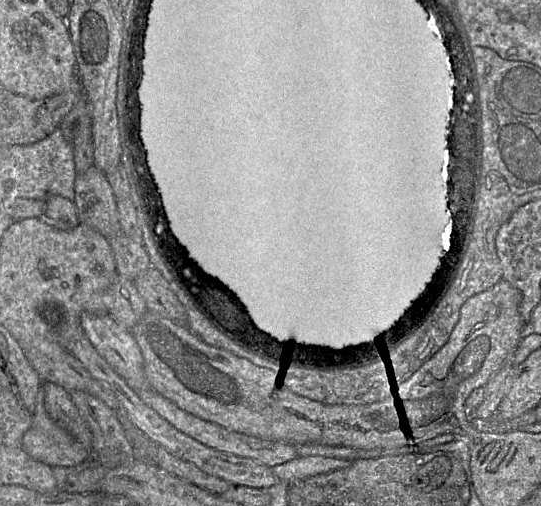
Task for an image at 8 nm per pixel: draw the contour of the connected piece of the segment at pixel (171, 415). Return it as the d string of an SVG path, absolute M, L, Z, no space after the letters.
M152 388L137 390L135 393L146 405L156 411L177 430L218 451L226 452L238 457L249 458L269 467L282 465L298 457L296 445L280 441L260 439L254 436L231 431L218 424L205 421L180 409L173 402L155 392Z

